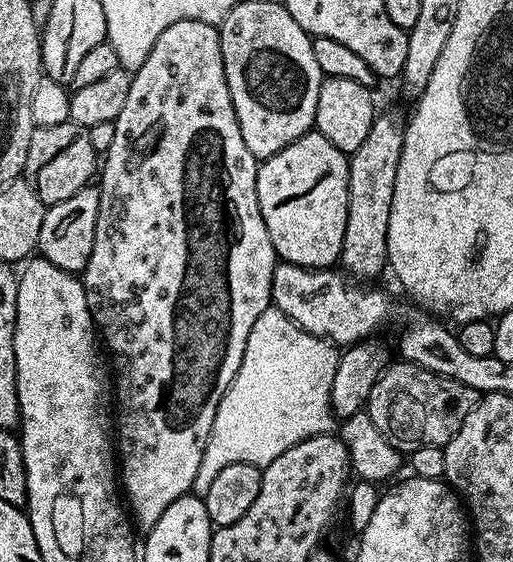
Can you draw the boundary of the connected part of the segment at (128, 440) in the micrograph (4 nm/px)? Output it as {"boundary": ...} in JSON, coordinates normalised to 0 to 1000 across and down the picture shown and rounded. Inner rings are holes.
{"boundary":[[[382,36],[337,39],[337,46],[320,53],[306,75],[298,75],[298,89],[290,89],[275,119],[261,123],[251,169],[244,174],[244,190],[236,194],[236,206],[224,212],[220,260],[212,260],[212,267],[199,279],[197,311],[191,315],[195,320],[189,320],[193,372],[181,445],[158,486],[177,571],[185,575],[207,625],[218,626],[212,641],[222,662],[220,712],[228,721],[228,826],[236,835],[236,868],[261,931],[269,938],[273,932],[279,943],[292,943],[314,922],[314,915],[322,915],[331,897],[378,870],[384,836],[392,829],[392,815],[411,770],[415,744],[423,737],[423,722],[439,694],[446,694],[470,651],[478,609],[485,609],[485,587],[493,587],[493,573],[509,566],[513,553],[530,546],[528,496],[540,457],[532,431],[524,423],[524,409],[517,409],[517,395],[509,388],[501,359],[503,308],[505,292],[497,278],[485,274],[478,246],[470,246],[470,224],[454,196],[454,174],[446,167],[439,117],[431,103],[425,48]]]}

